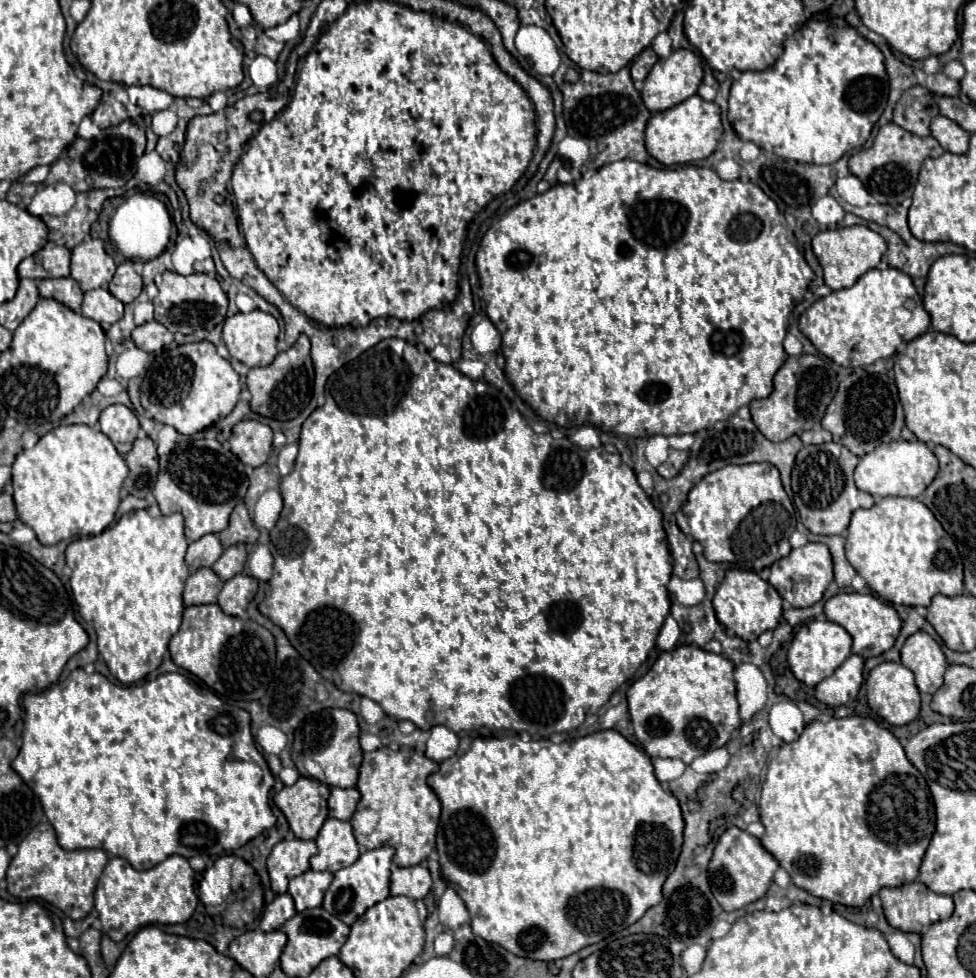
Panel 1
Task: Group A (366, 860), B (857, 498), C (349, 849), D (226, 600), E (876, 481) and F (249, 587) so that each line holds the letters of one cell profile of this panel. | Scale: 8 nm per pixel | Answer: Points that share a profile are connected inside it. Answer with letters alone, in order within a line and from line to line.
A
B
C
D F
E

